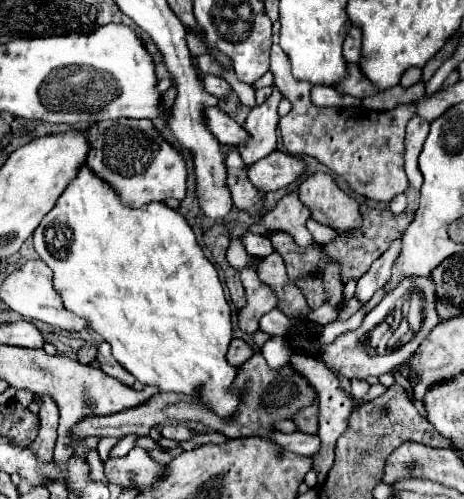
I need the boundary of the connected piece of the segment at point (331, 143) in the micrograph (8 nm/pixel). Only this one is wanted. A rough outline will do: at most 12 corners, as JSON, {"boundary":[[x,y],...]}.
{"boundary":[[271,49],[289,155],[309,155],[359,195],[405,193],[405,127],[393,111],[315,107],[311,83]]}

